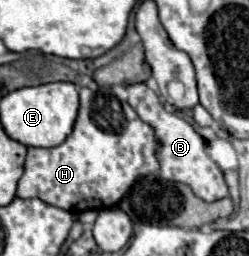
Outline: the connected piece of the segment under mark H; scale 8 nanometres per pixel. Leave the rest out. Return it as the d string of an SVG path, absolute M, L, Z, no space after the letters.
M80 89L80 111L72 133L58 147L28 149L16 195L20 199L42 199L70 213L108 209L124 197L136 177L158 169L156 151L154 129L144 123L126 101L120 101L112 89Z

